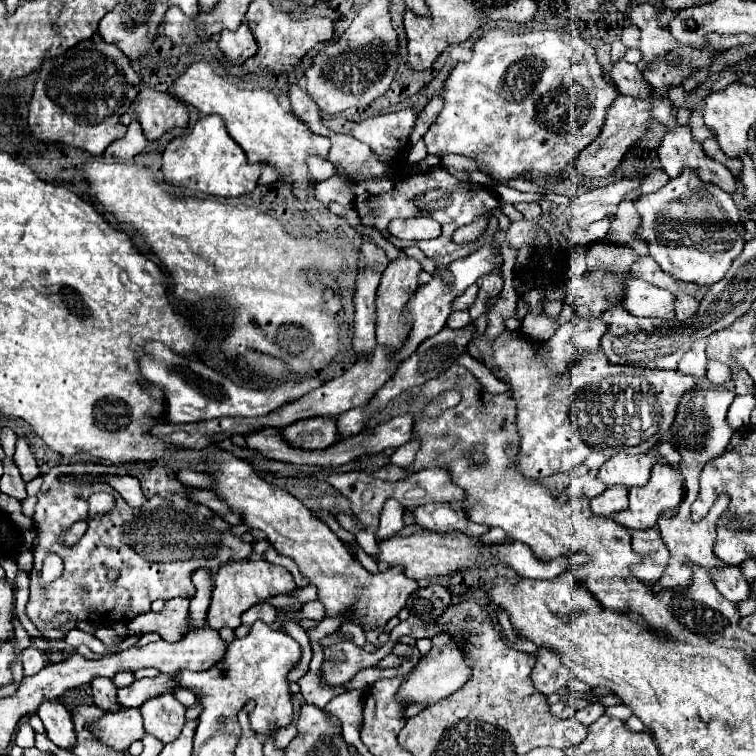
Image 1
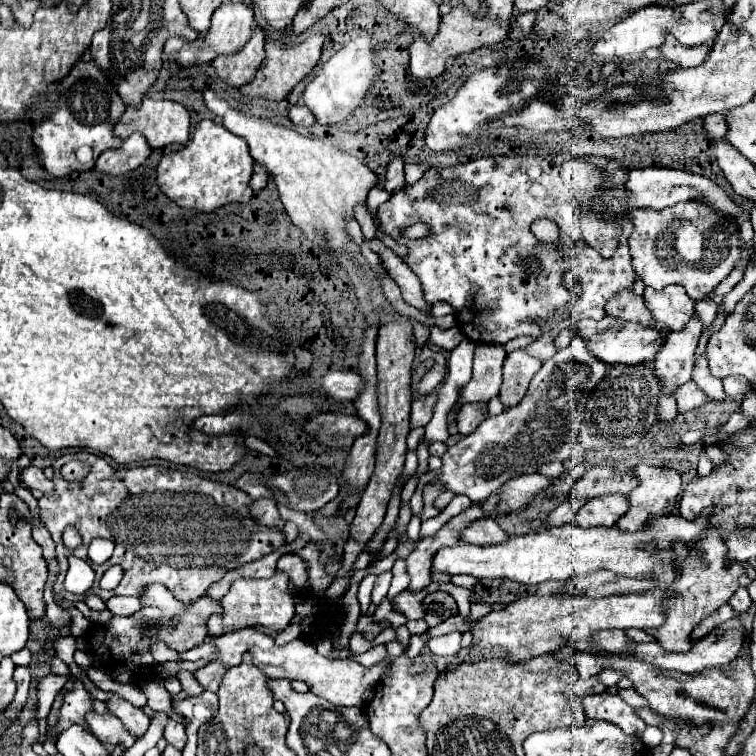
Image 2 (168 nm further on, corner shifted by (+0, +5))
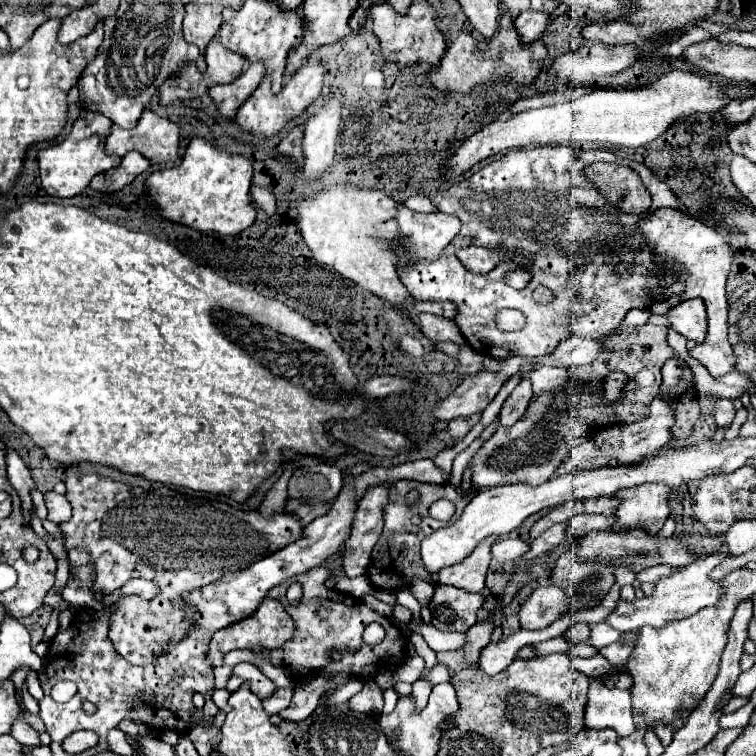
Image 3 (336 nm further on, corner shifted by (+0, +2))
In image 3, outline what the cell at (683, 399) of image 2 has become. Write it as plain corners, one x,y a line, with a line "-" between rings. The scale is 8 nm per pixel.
719,400
715,406
715,422
717,428
727,428
735,418
735,408
731,400

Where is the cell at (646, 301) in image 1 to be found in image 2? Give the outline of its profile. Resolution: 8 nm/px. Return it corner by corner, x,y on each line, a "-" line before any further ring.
669,285
661,291
645,287
643,299
653,319
673,331
683,329
695,311
693,299
679,285

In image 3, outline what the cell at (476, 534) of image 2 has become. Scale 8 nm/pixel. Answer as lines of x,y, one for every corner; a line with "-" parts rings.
499,540
493,544
493,558
501,564
521,558
529,550
529,544
523,540

